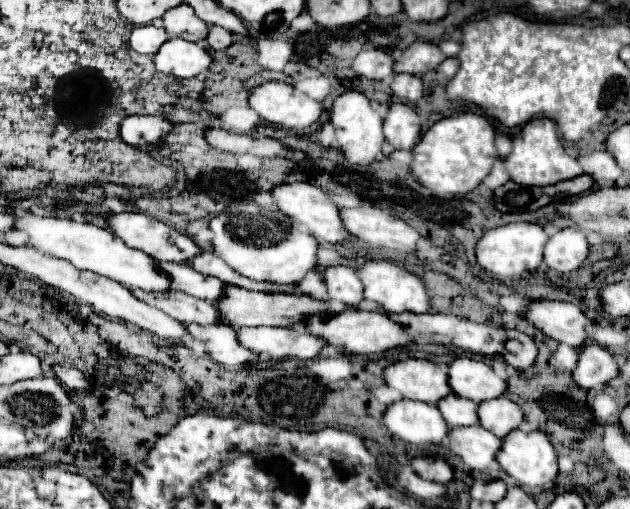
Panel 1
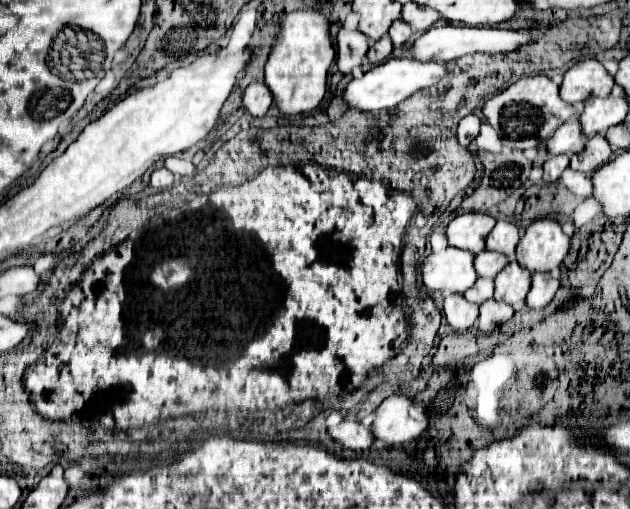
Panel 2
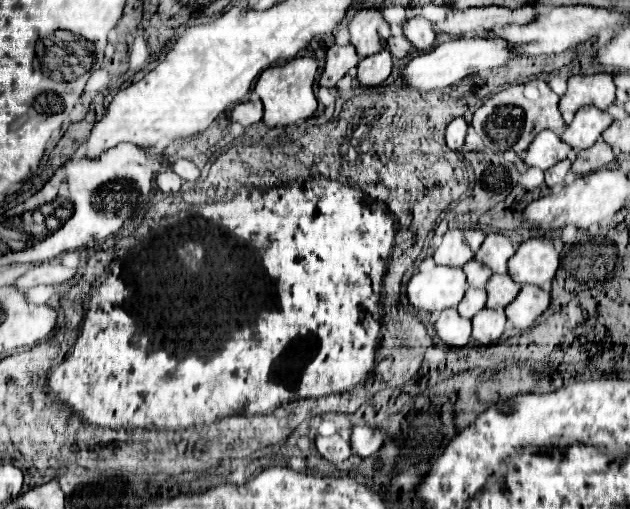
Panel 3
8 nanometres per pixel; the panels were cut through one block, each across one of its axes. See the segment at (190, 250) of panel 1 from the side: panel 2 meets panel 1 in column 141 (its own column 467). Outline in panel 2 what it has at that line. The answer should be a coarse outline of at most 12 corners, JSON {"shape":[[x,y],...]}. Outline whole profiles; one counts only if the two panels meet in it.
{"shape":[[488,214],[456,216],[448,228],[448,244],[472,254],[496,218]]}

